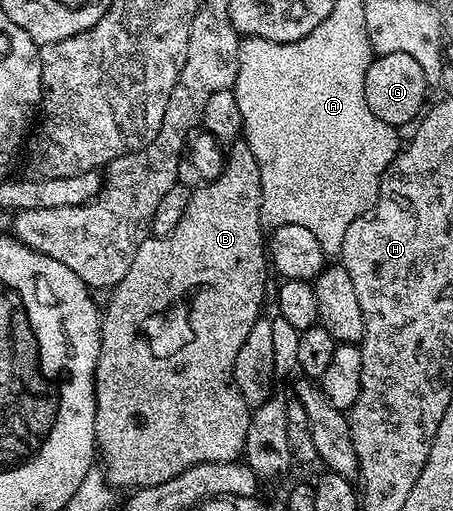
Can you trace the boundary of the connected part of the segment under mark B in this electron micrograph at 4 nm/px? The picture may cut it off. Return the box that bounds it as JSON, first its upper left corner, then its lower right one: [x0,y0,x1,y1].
[95,139,269,487]

